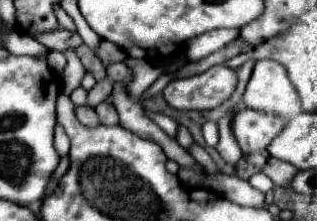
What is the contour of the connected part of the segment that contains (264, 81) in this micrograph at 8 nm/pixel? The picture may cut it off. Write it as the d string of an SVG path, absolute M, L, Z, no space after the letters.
M258 60L244 92L244 106L272 112L278 116L294 116L300 112L296 88L286 78L286 68L272 60Z

